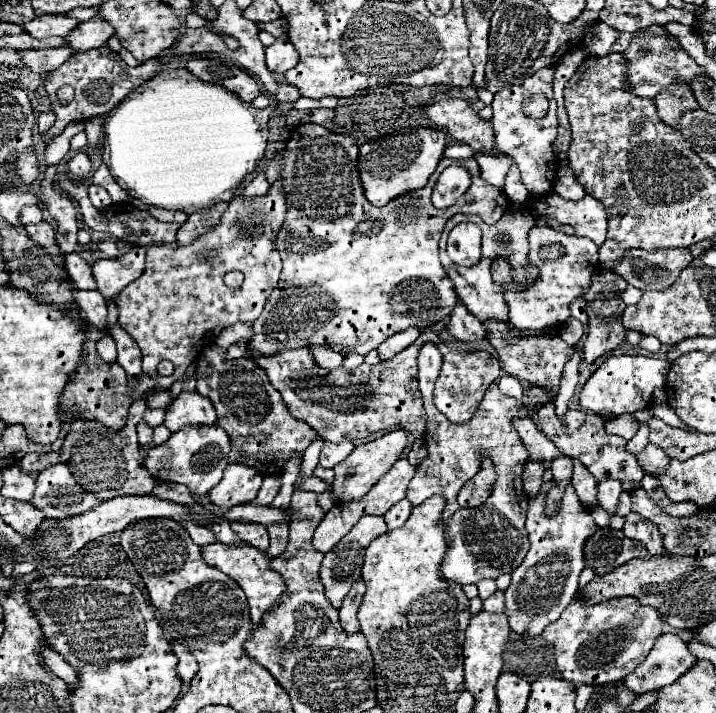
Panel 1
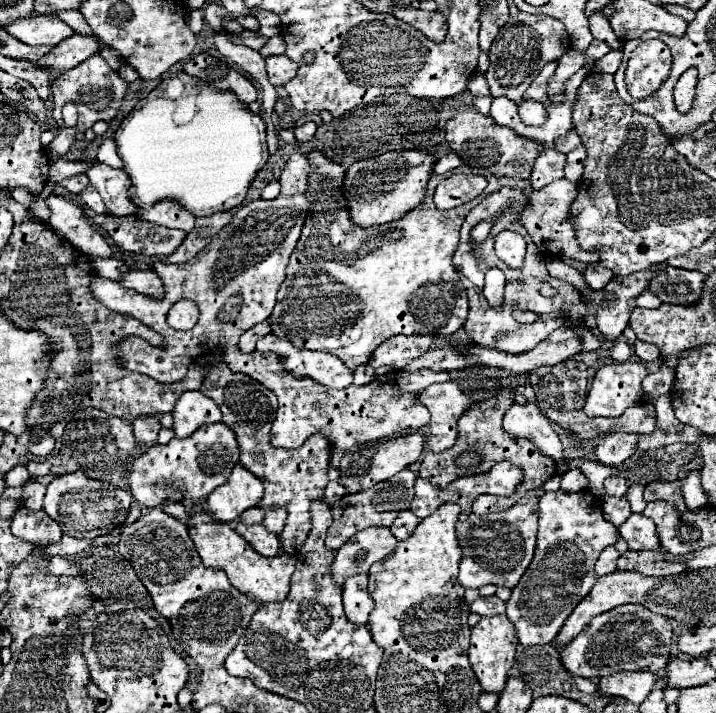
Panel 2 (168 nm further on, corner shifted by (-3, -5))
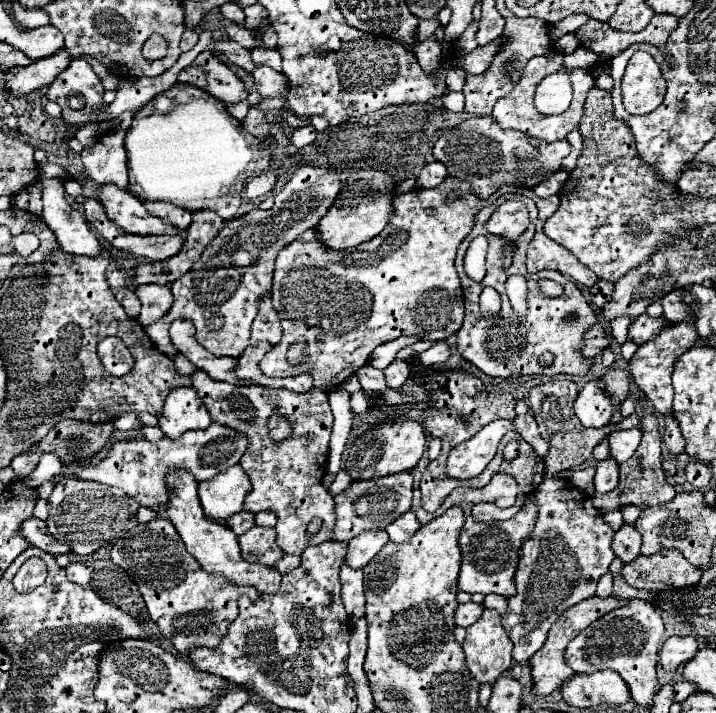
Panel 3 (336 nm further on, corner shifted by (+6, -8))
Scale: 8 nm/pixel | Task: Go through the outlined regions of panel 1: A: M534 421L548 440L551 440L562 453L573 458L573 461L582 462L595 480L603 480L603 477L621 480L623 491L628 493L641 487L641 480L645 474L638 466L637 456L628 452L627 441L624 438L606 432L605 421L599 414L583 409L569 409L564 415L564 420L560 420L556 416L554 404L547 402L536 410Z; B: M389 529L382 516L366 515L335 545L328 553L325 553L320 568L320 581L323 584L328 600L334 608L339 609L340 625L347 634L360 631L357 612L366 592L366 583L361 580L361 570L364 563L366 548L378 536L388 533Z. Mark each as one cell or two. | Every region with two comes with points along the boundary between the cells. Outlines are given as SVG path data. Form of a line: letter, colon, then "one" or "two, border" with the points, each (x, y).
A: one
B: two, border (360, 579), (358, 578), (351, 585), (341, 600), (339, 608)

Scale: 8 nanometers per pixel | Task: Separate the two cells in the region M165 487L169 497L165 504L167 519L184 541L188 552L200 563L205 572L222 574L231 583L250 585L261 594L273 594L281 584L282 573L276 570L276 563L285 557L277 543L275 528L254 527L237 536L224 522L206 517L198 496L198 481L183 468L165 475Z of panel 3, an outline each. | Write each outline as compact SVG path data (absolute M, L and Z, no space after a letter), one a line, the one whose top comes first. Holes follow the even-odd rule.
M183 468L170 471L165 475L165 487L169 497L165 504L167 519L172 522L176 532L184 541L188 552L200 563L205 572L222 574L231 583L250 585L261 594L273 594L281 584L282 573L276 567L252 564L241 556L238 537L224 522L213 521L206 517L198 496L198 481Z
M255 525L237 537L241 556L247 562L276 567L276 563L285 557L284 551L279 549L275 528Z

